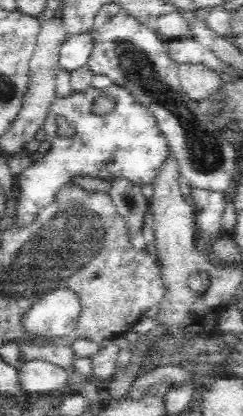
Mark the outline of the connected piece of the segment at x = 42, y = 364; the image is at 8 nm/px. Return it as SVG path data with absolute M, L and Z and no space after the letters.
M26 361L17 366L17 371L22 389L35 397L46 393L72 391L66 383L72 371L64 370L49 361Z

